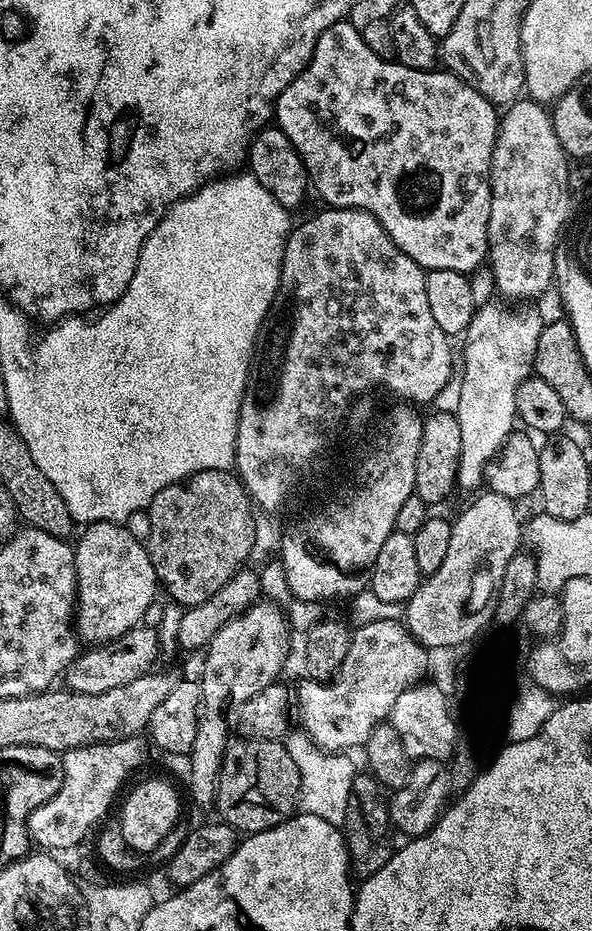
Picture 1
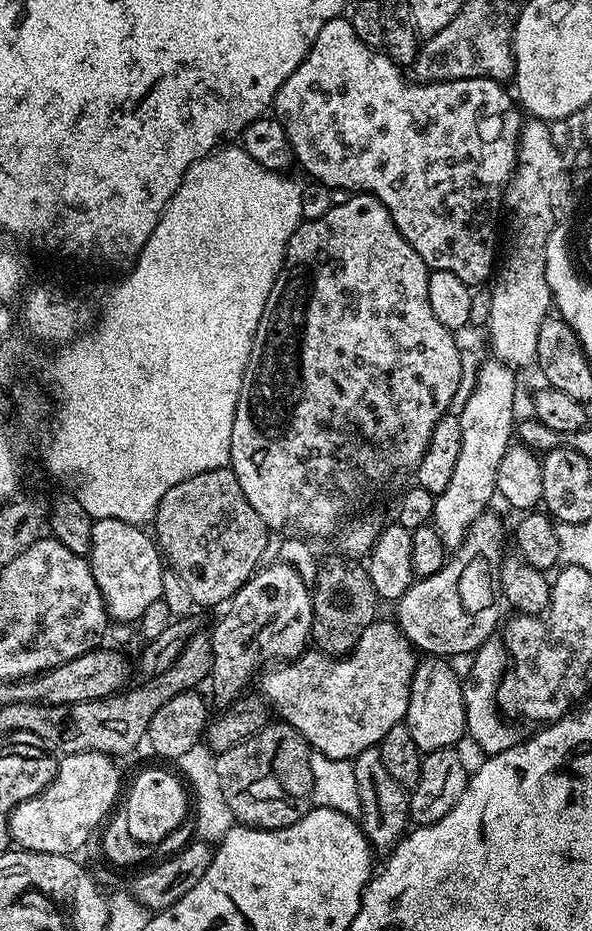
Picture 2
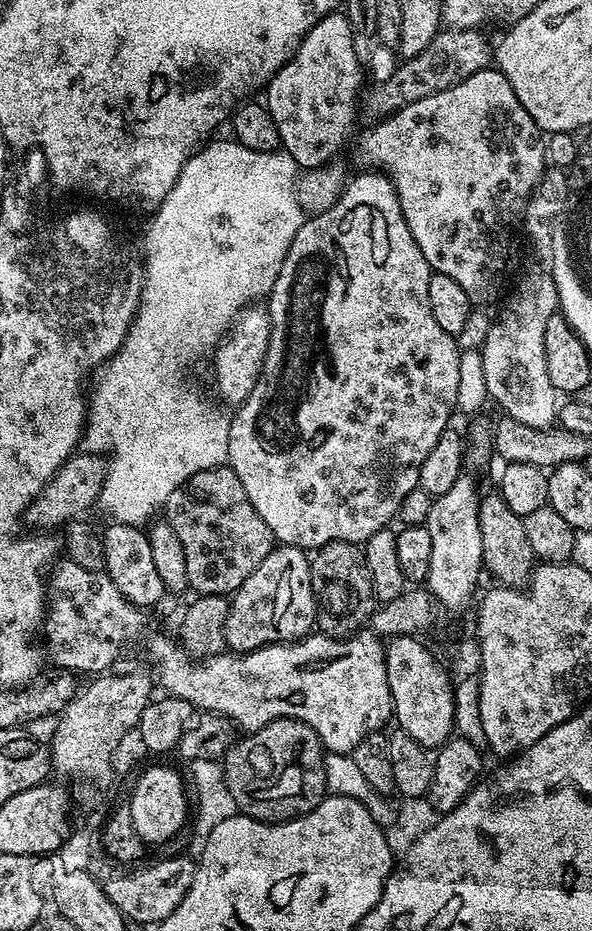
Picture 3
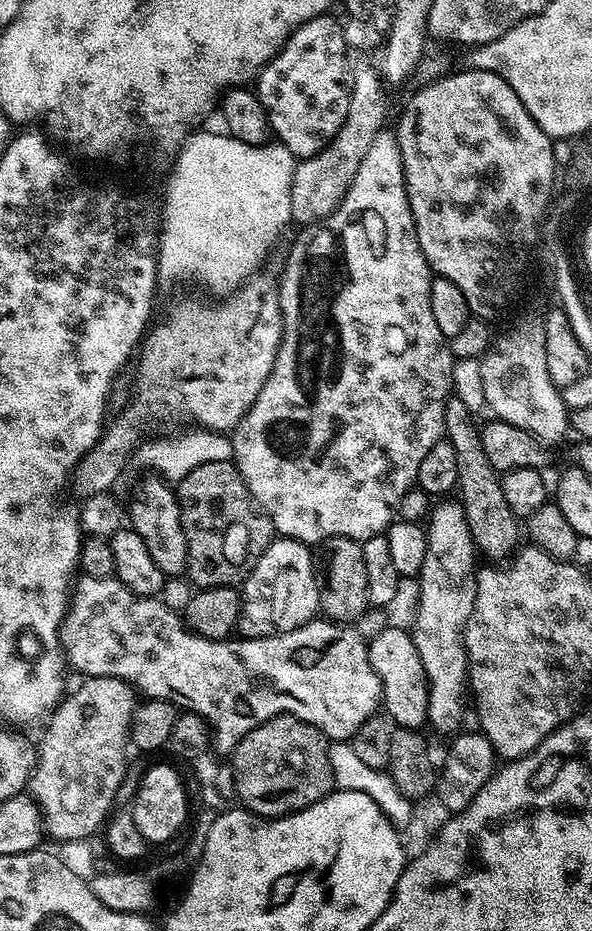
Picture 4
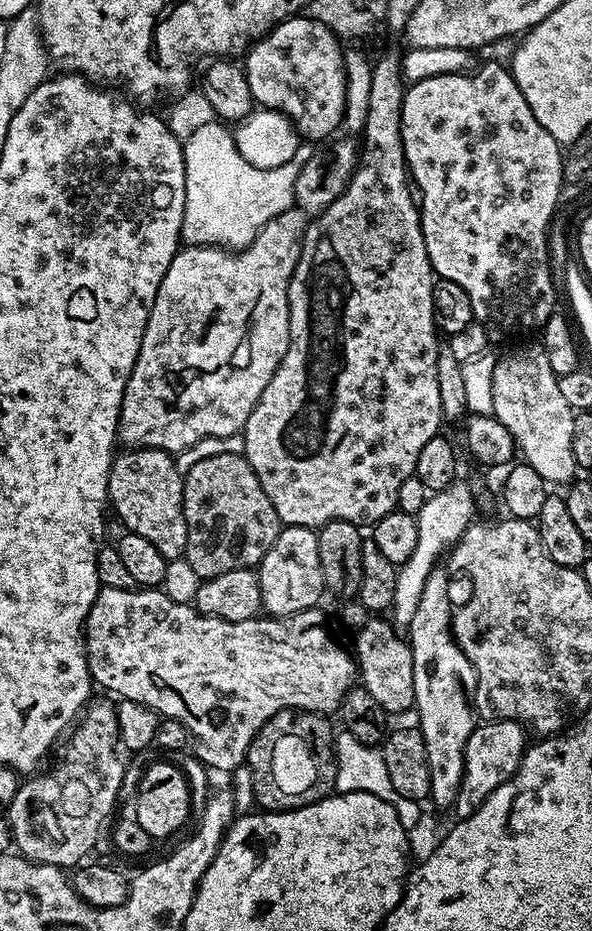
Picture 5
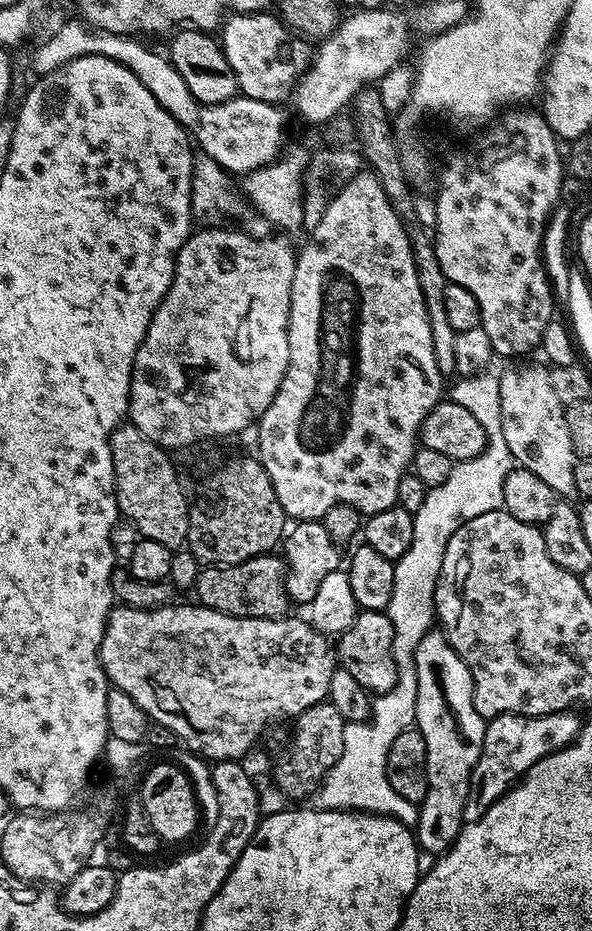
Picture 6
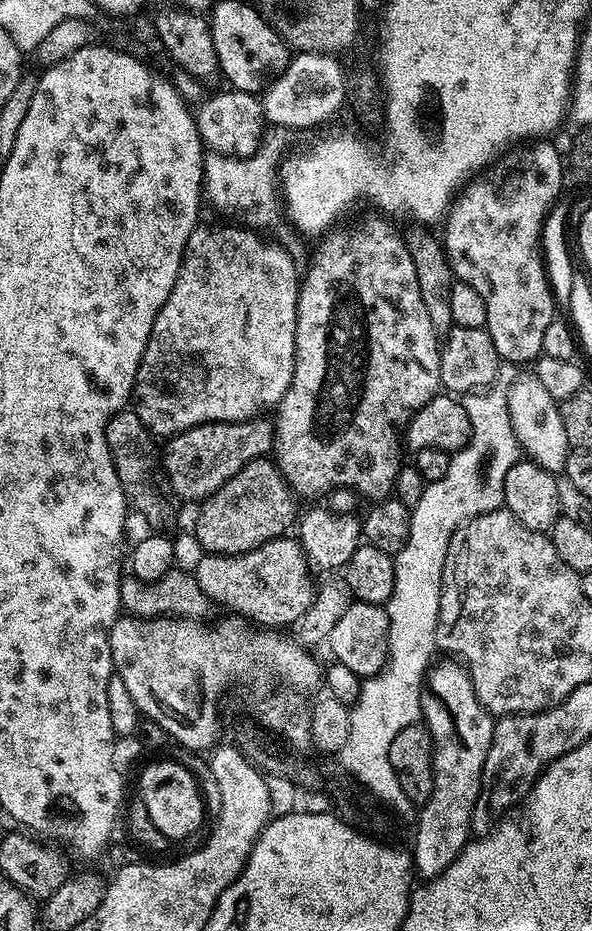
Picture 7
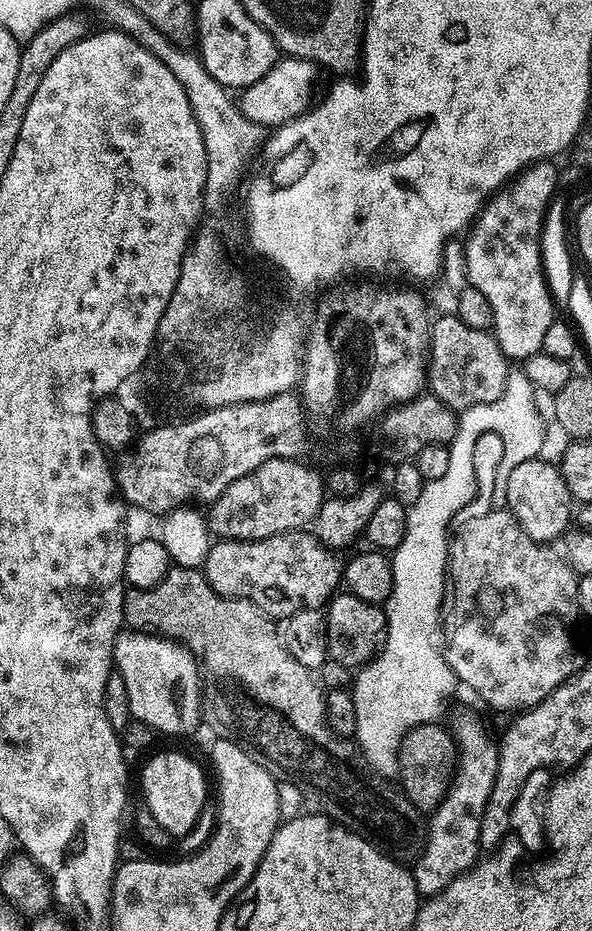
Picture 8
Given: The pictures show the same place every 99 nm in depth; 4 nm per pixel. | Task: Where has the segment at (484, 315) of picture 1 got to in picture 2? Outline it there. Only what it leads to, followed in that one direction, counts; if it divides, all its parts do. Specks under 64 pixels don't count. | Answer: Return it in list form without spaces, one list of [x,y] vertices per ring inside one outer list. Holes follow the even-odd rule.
[[[488,358],[476,369],[474,390],[460,415],[462,451],[458,454],[450,486],[437,496],[432,515],[432,525],[449,550],[463,544],[470,526],[481,514],[489,511],[491,504],[488,503],[497,495],[498,462],[502,462],[502,454],[506,454],[508,445],[514,440],[514,421],[517,419],[515,376],[513,369],[495,358]]]

